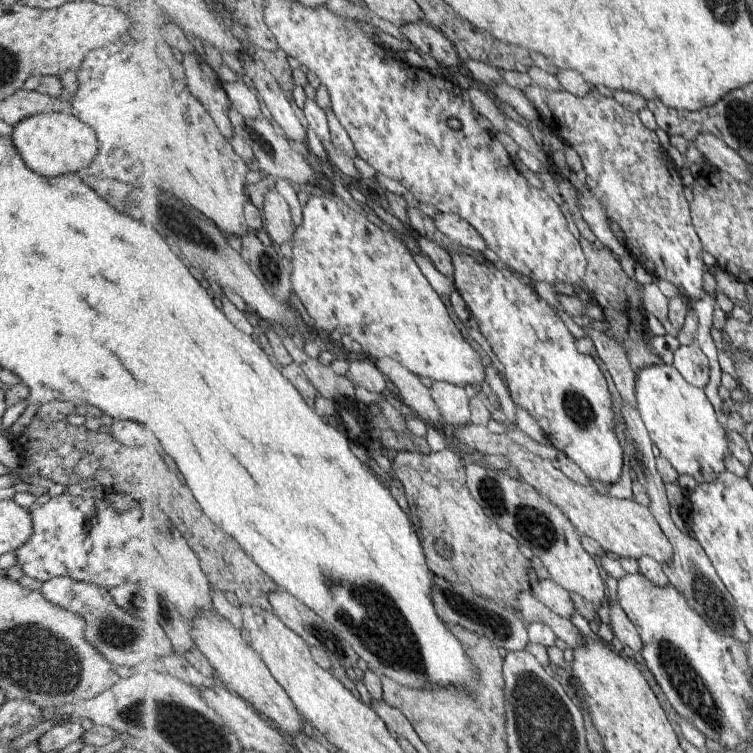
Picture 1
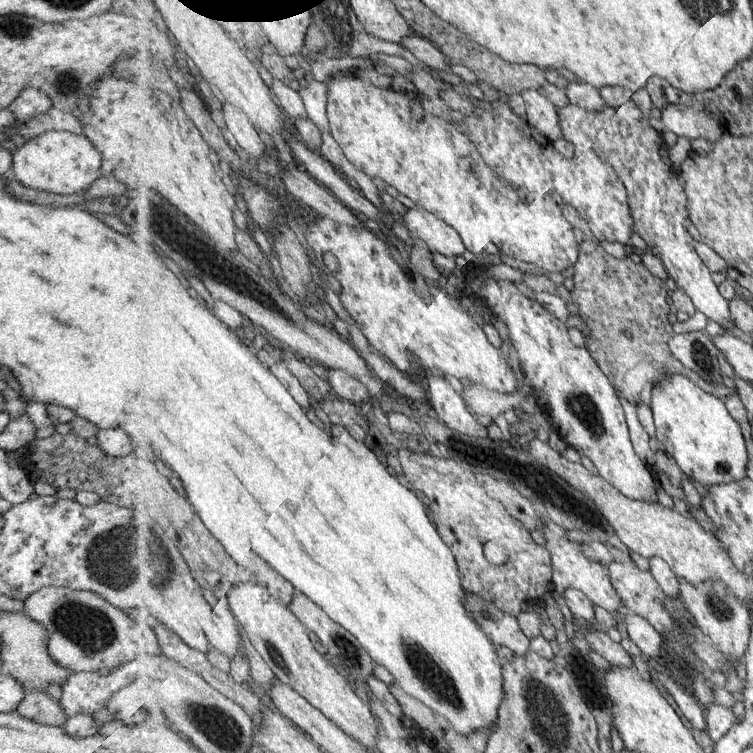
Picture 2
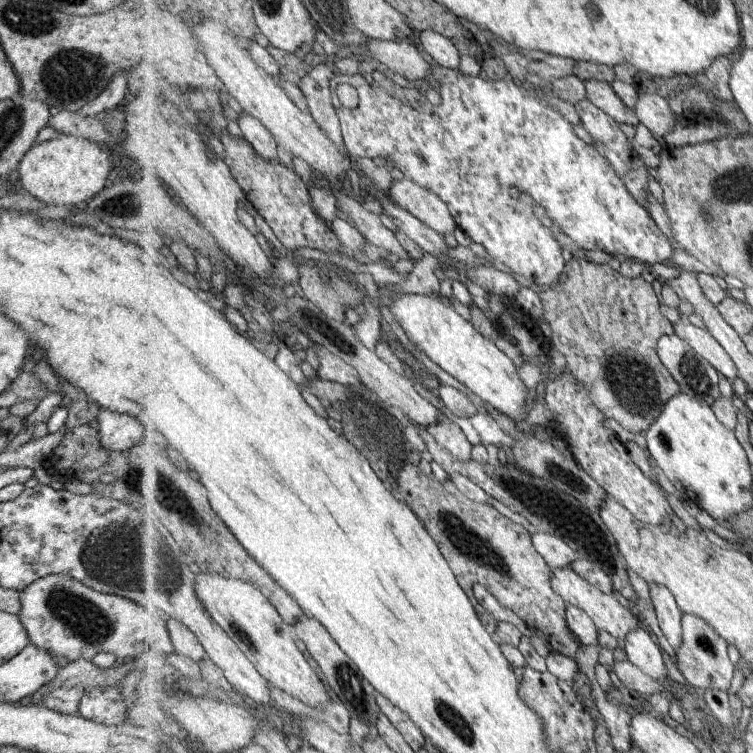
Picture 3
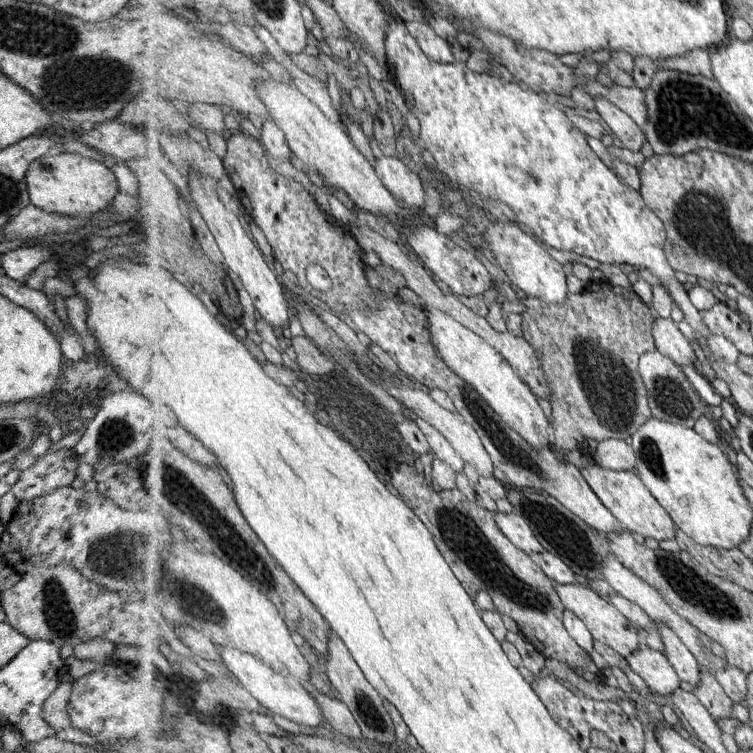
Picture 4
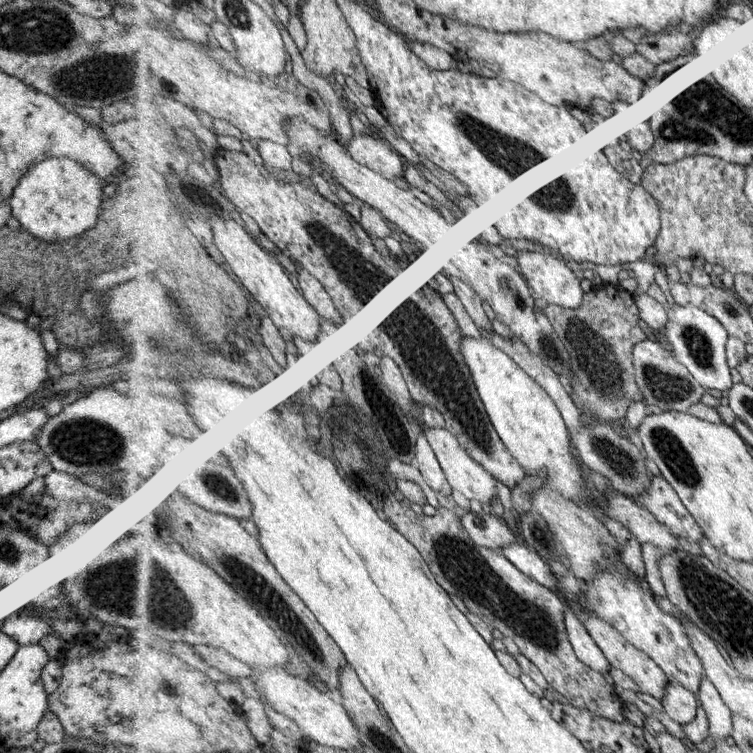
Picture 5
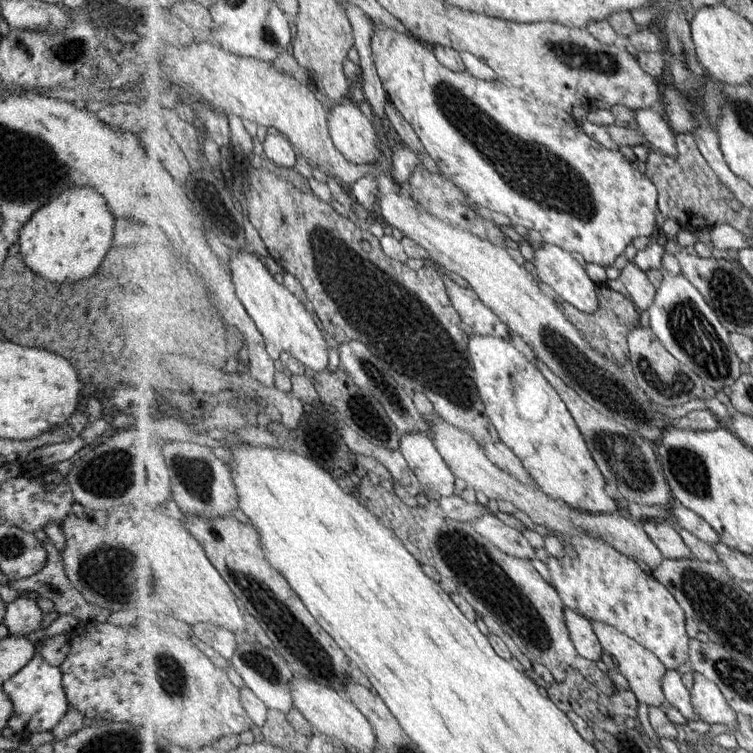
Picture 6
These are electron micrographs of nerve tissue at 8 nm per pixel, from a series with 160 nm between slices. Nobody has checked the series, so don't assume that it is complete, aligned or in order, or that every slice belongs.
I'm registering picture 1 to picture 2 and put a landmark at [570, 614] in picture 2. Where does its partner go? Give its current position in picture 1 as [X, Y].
[563, 622]

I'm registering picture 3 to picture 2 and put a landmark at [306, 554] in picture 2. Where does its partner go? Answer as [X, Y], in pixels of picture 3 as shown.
[299, 562]

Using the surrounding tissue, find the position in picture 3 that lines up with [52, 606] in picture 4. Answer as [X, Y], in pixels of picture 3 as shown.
[55, 604]

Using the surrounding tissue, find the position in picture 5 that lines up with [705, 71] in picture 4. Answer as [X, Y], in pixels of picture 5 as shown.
[722, 79]

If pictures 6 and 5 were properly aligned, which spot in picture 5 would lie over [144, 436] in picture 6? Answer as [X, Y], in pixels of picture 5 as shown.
[140, 420]

